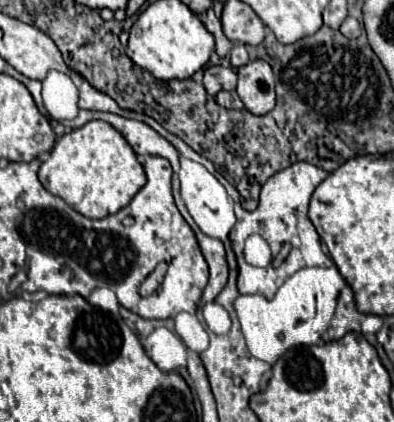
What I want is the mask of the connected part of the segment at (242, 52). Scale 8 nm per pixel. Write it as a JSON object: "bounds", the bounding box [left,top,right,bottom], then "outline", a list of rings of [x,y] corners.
{"bounds":[230,45,250,69],"outline":[[[234,45],[232,51],[230,51],[230,63],[234,69],[246,65],[250,61],[250,55],[248,55],[248,49],[244,45]]]}

